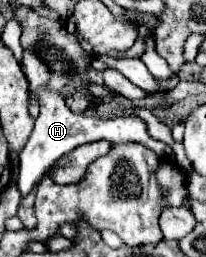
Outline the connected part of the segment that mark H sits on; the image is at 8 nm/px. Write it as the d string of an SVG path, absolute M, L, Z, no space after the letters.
M24 50L24 56L22 56L22 66L24 66L24 74L30 82L30 90L32 92L38 92L38 102L40 102L40 114L36 118L36 124L34 124L34 130L24 146L24 150L20 152L20 170L18 170L18 178L16 178L16 184L22 192L22 196L26 196L34 184L48 172L50 166L56 164L58 158L62 158L64 154L68 154L70 150L74 150L76 146L80 144L86 144L86 142L96 142L96 140L108 140L108 142L140 142L148 148L152 148L160 158L174 158L174 152L170 146L166 146L164 142L158 142L158 140L152 140L150 134L146 132L146 122L132 114L132 116L124 116L124 118L98 118L98 116L86 116L86 114L74 114L66 102L64 102L64 96L56 90L50 90L48 88L48 80L52 76L52 70L42 62L42 58L38 58L38 54L30 52L30 50Z

